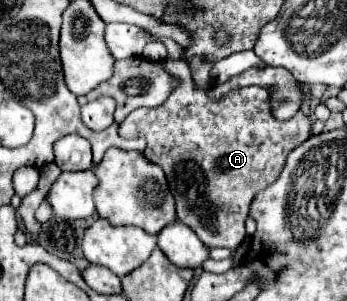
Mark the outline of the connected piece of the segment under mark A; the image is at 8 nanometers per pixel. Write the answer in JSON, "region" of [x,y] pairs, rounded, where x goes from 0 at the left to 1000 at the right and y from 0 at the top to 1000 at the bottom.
{"region":[[[476,193],[464,219],[476,219],[499,259],[510,259],[510,299],[499,299],[499,312],[487,312],[464,352],[383,365],[343,412],[343,445],[360,458],[412,452],[424,465],[412,518],[470,558],[493,645],[510,671],[510,731],[539,744],[602,824],[677,831],[712,791],[706,724],[729,651],[804,585],[827,512],[890,458],[896,405],[873,359],[827,405],[793,399],[775,346],[775,299],[758,286],[712,286],[695,299],[666,299],[648,312],[648,326],[602,326],[608,279],[573,292],[556,272],[550,226],[533,219],[533,206]]]}

